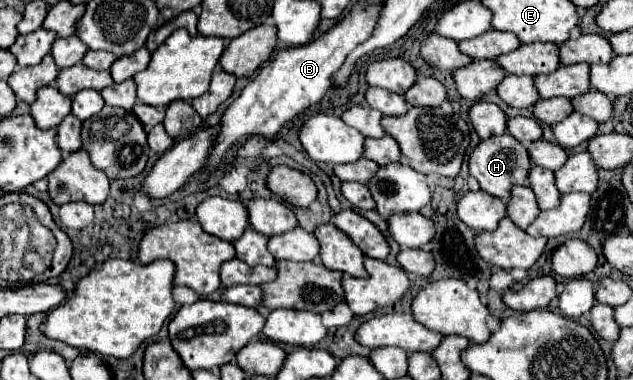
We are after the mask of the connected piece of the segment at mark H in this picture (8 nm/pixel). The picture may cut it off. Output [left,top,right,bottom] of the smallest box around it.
[469,133,531,199]

